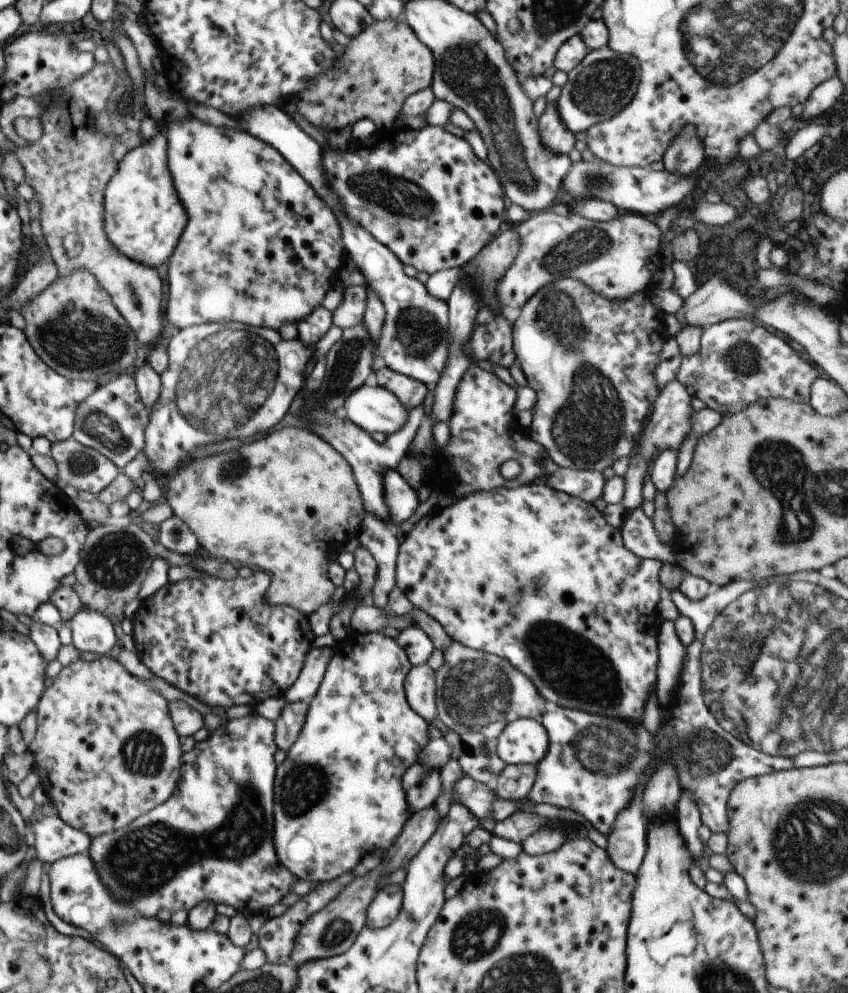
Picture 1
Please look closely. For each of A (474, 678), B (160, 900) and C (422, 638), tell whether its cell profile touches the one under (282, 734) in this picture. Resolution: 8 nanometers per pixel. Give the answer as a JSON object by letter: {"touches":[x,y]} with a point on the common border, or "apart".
{"A":"apart","B":{"touches":[274,736]},"C":"apart"}

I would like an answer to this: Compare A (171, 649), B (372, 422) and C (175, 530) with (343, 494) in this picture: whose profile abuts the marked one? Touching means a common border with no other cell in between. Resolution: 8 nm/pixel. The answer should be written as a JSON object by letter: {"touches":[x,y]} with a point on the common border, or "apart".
{"A":{"touches":[278,604]},"B":"apart","C":{"touches":[189,528]}}

